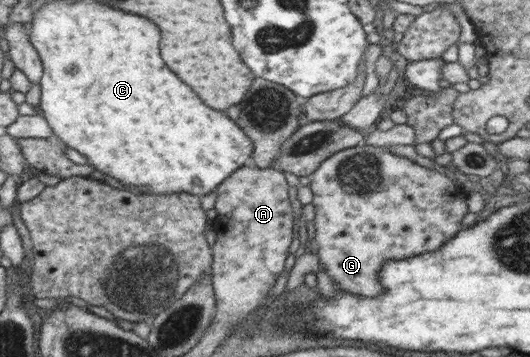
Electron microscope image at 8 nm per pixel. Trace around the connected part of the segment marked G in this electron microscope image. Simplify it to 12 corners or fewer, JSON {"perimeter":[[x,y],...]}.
{"perimeter":[[360,143],[308,177],[319,263],[384,291],[390,259],[440,249],[468,193]]}

